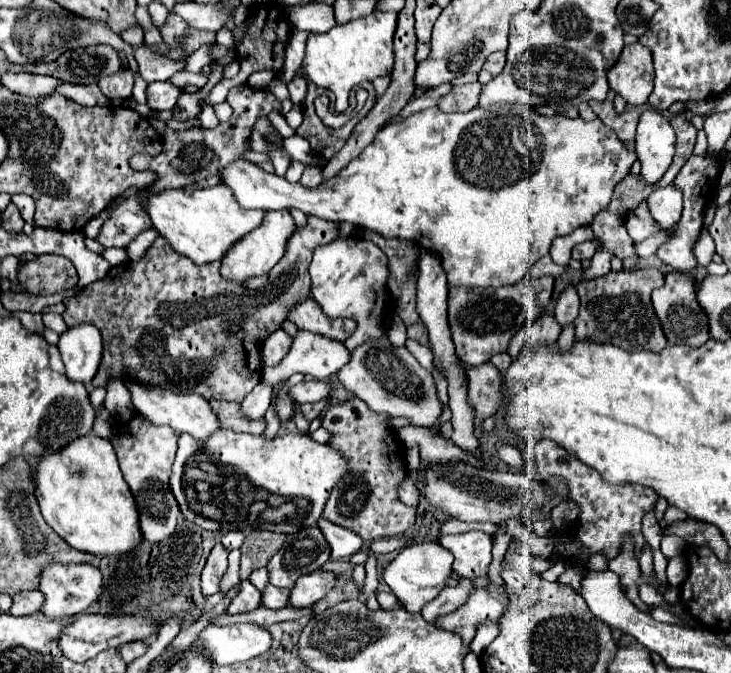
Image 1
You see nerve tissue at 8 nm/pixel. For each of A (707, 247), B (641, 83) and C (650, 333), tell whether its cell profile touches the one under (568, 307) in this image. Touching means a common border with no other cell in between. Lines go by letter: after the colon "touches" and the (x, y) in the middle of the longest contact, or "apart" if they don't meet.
A: apart
B: apart
C: touches (579, 302)

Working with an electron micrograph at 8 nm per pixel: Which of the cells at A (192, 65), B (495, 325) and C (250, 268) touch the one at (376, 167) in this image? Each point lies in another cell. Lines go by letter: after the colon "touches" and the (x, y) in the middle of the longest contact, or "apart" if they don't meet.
A: apart
B: touches (487, 286)
C: touches (277, 209)

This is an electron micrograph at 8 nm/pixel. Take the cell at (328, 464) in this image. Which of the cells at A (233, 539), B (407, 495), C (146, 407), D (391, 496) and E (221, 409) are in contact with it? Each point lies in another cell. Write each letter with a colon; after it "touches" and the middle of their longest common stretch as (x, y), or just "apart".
A: touches (233, 530)
B: apart
C: touches (196, 438)
D: touches (340, 478)
E: touches (241, 432)

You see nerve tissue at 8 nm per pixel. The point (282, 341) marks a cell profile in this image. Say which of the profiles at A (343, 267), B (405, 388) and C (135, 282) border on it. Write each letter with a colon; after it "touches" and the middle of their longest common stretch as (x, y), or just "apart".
A: apart
B: apart
C: touches (261, 345)

